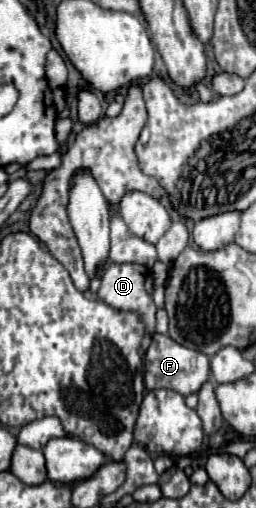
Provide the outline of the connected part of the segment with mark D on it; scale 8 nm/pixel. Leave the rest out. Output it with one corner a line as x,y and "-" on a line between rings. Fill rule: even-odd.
110,263
102,275
102,285
96,293
100,301
114,309
134,311
152,335
156,327
156,305
152,301
154,279
148,267
136,263

